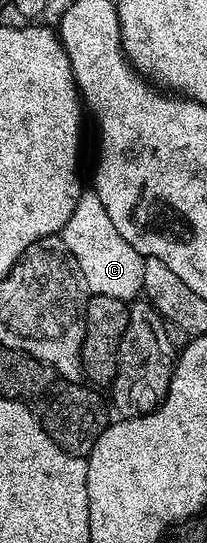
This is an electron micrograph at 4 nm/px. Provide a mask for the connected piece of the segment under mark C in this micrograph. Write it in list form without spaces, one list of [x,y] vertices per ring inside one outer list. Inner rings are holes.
[[[81,190],[78,205],[74,205],[74,213],[70,213],[70,221],[66,221],[62,237],[66,241],[66,249],[74,253],[74,261],[78,263],[78,269],[82,269],[82,277],[91,294],[132,301],[143,292],[145,256],[122,241],[110,217],[106,217],[106,209],[102,209],[102,201],[98,201],[95,190]]]

